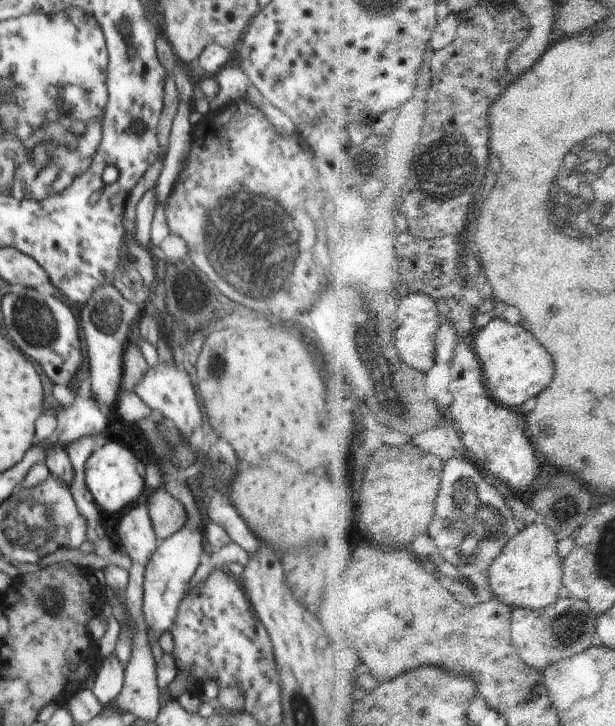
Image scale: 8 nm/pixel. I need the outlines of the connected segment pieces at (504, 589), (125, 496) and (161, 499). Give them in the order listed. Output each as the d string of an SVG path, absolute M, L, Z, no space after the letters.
M541 520L526 527L504 550L490 571L491 588L504 604L517 608L544 610L561 597L565 577L565 559L558 550L559 537Z
M108 441L102 448L93 450L85 463L85 485L94 497L93 502L100 512L120 512L126 506L134 505L134 502L142 495L146 482L144 482L143 466L138 464L138 458L124 446L116 442Z
M164 487L156 490L148 500L148 514L158 542L180 530L187 518L184 505Z

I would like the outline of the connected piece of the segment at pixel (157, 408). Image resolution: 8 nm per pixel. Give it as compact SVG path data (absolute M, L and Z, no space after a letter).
M160 361L158 366L150 367L143 382L136 384L136 388L134 388L134 392L152 408L156 415L159 414L172 420L178 427L178 434L182 438L186 436L188 440L197 427L202 428L202 412L190 379L187 371L180 371L174 364Z

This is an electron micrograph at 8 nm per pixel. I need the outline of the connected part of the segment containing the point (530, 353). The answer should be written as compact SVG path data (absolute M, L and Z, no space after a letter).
M502 317L496 318L484 330L475 331L473 341L484 367L488 388L492 390L494 400L505 407L518 410L554 382L554 356L524 326L512 324Z

